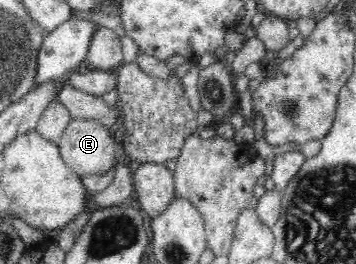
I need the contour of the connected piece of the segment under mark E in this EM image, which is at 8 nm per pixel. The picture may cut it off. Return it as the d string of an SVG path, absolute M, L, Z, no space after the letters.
M89 118L72 119L63 131L57 146L62 159L79 174L98 175L108 173L119 162L119 148L114 140L113 130Z

